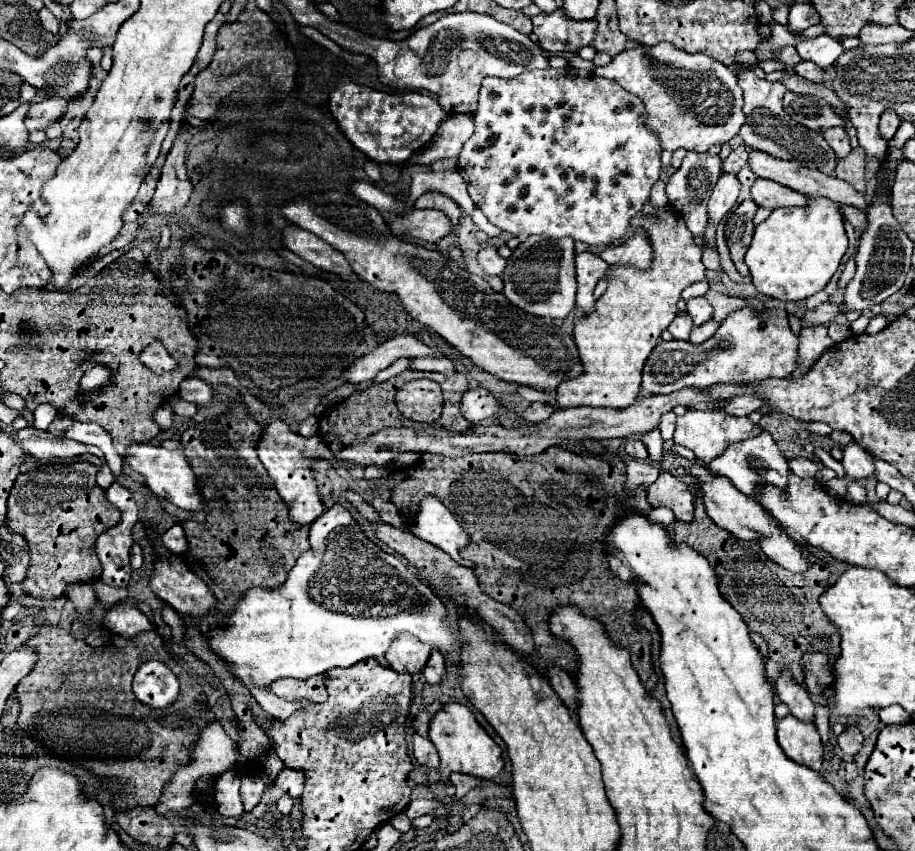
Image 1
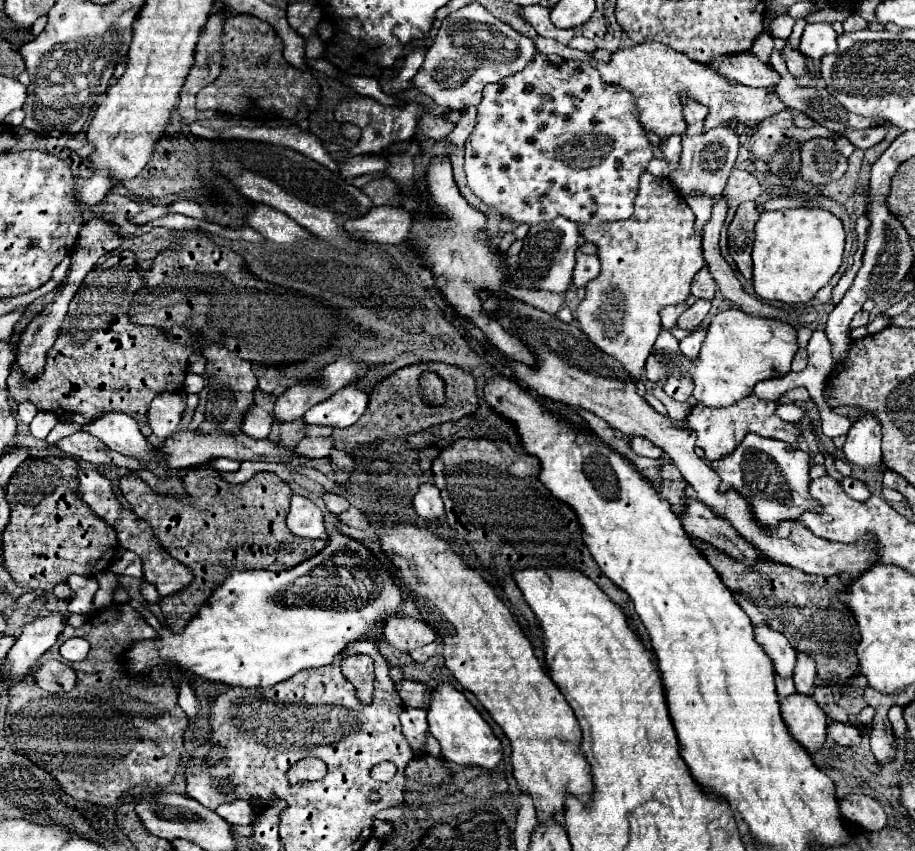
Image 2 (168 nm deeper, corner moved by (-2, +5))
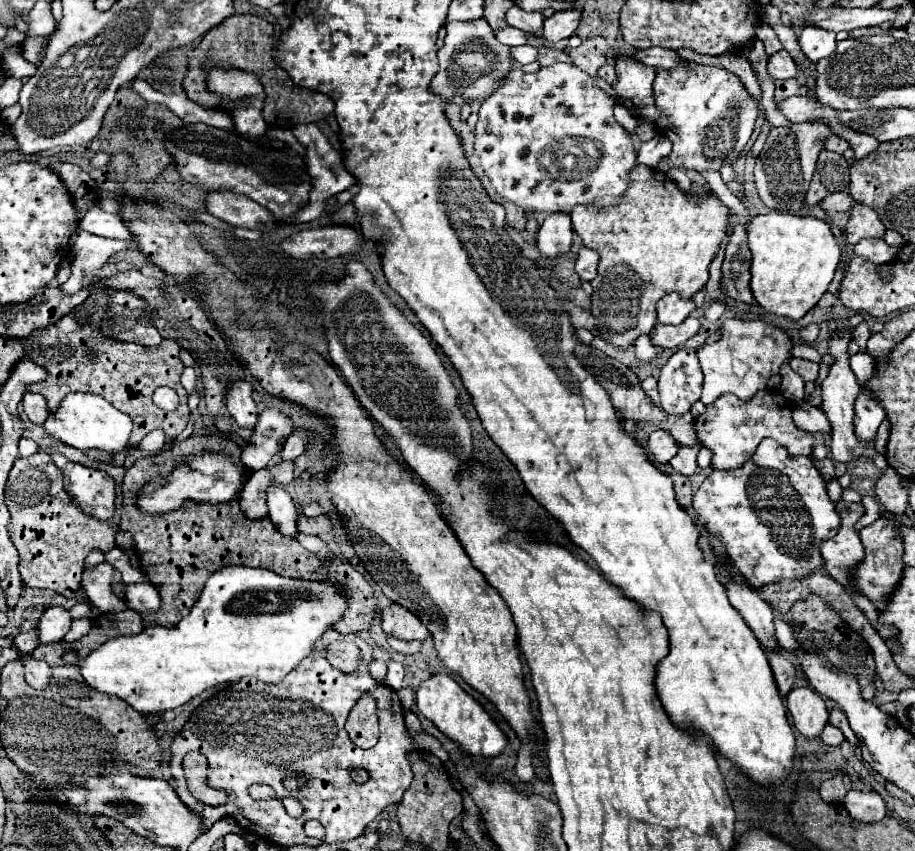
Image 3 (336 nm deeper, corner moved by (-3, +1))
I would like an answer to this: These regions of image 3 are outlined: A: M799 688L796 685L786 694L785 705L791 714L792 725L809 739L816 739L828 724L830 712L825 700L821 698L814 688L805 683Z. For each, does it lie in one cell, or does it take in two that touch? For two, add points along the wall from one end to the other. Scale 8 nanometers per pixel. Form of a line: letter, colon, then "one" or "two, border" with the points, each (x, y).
A: one

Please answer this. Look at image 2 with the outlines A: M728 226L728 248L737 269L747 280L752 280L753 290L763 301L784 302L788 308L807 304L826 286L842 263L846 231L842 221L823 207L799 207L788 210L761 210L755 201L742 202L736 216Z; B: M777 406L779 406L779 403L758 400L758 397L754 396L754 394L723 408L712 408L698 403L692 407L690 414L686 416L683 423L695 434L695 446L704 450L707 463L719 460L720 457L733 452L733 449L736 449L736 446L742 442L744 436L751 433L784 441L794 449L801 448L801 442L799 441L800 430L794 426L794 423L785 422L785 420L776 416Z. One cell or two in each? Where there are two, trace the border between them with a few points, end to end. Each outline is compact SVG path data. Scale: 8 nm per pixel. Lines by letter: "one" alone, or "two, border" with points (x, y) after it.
A: two, border (761, 210), (754, 224), (754, 238), (750, 252), (752, 260), (751, 279)
B: one

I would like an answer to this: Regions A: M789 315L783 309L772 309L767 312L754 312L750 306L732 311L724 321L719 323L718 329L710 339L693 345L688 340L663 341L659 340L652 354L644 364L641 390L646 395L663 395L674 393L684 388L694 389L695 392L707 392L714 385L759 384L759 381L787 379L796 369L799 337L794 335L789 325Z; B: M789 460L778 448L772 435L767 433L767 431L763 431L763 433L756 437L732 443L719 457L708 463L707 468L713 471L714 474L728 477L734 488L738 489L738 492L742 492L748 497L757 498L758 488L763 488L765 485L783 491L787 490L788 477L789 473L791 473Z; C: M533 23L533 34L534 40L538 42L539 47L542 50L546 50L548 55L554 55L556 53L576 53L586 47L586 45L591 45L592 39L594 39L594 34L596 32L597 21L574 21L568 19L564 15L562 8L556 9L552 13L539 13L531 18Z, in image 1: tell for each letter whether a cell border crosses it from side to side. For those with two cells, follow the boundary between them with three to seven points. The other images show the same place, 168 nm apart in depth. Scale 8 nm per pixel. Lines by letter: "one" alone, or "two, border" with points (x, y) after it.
A: one
B: one
C: one

